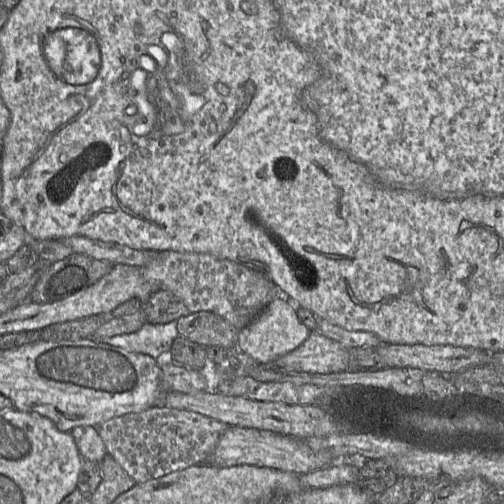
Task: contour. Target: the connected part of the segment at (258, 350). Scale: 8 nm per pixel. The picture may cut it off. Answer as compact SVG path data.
M283 294L274 298L246 327L238 331L237 347L262 364L273 364L279 357L299 347L310 330L299 320L296 305Z

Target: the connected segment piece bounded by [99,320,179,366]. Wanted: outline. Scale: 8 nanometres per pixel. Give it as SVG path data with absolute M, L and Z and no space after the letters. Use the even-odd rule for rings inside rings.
M177 320L165 324L146 322L138 331L102 338L99 341L129 352L142 353L156 359L159 366L173 363L170 349L176 337Z

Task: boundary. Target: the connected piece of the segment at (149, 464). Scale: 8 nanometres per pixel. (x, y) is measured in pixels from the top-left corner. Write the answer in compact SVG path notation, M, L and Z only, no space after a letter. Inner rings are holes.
M153 406L140 413L114 417L96 430L107 453L139 484L193 465L208 463L220 436L228 427L197 412Z

